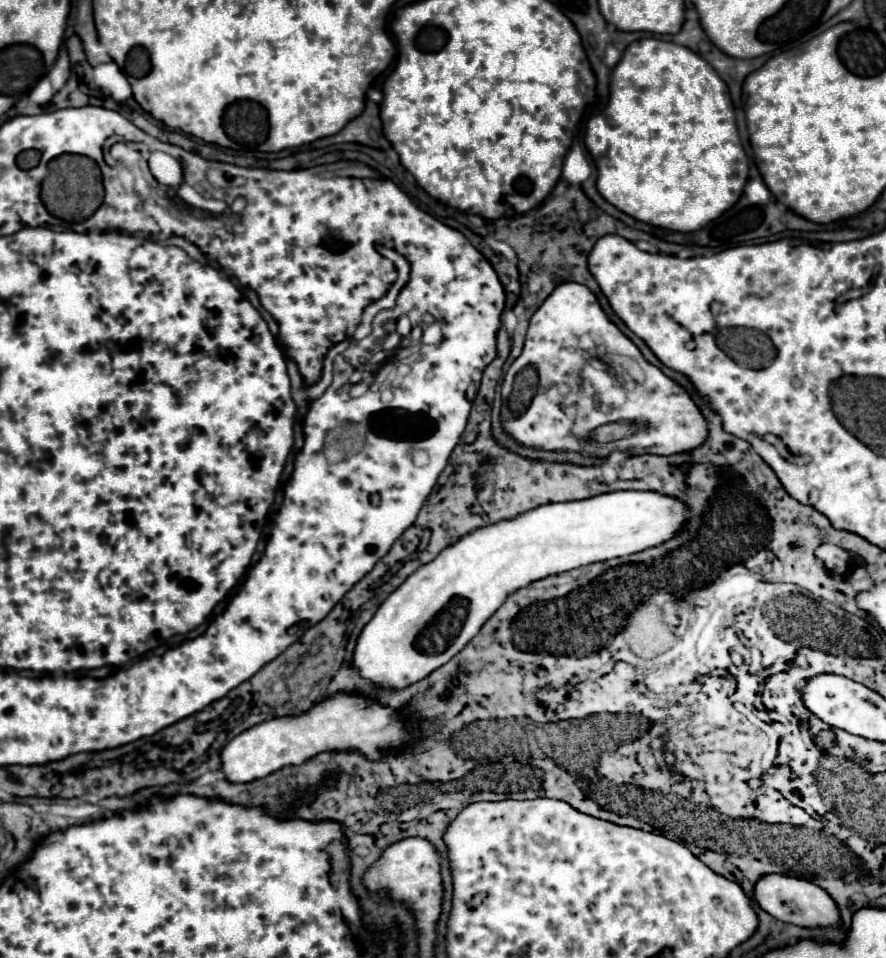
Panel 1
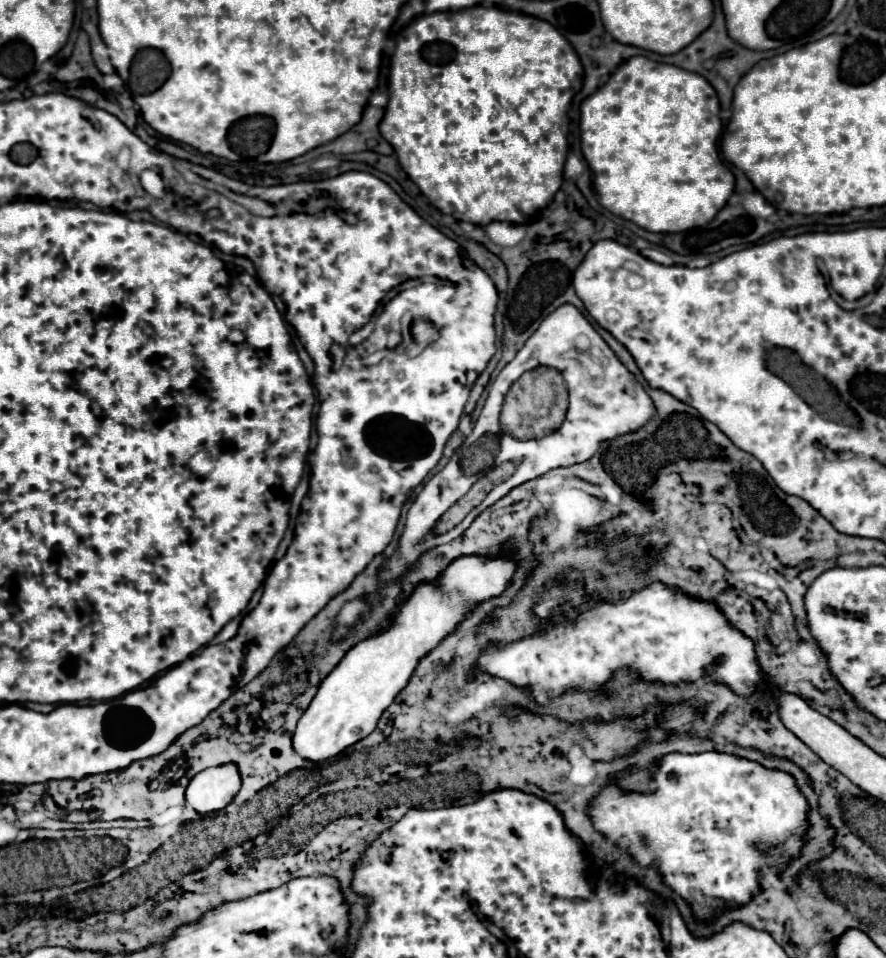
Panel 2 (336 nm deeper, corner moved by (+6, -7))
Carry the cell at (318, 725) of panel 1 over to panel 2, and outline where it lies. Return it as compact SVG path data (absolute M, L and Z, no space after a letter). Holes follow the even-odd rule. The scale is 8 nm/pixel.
M236 765L210 767L194 775L186 787L186 803L200 815L224 809L240 791Z

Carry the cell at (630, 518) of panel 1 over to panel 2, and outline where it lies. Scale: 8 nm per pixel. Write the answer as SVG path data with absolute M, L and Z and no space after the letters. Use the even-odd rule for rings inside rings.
M472 555L452 561L436 583L418 585L410 599L400 605L394 625L386 633L352 647L336 669L320 683L316 697L294 731L294 751L306 761L322 763L368 737L384 709L406 687L416 663L452 633L456 625L470 615L474 605L500 595L510 583L514 569L516 563L506 555L492 559Z

